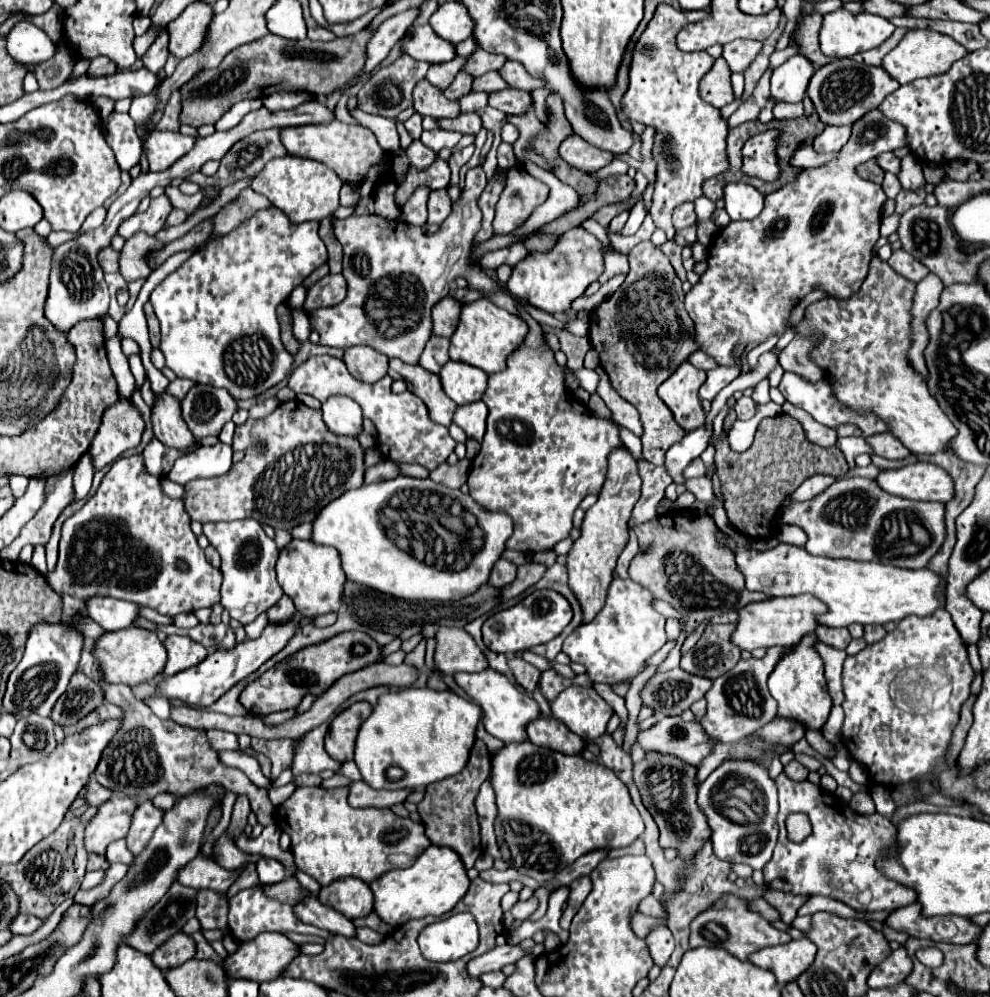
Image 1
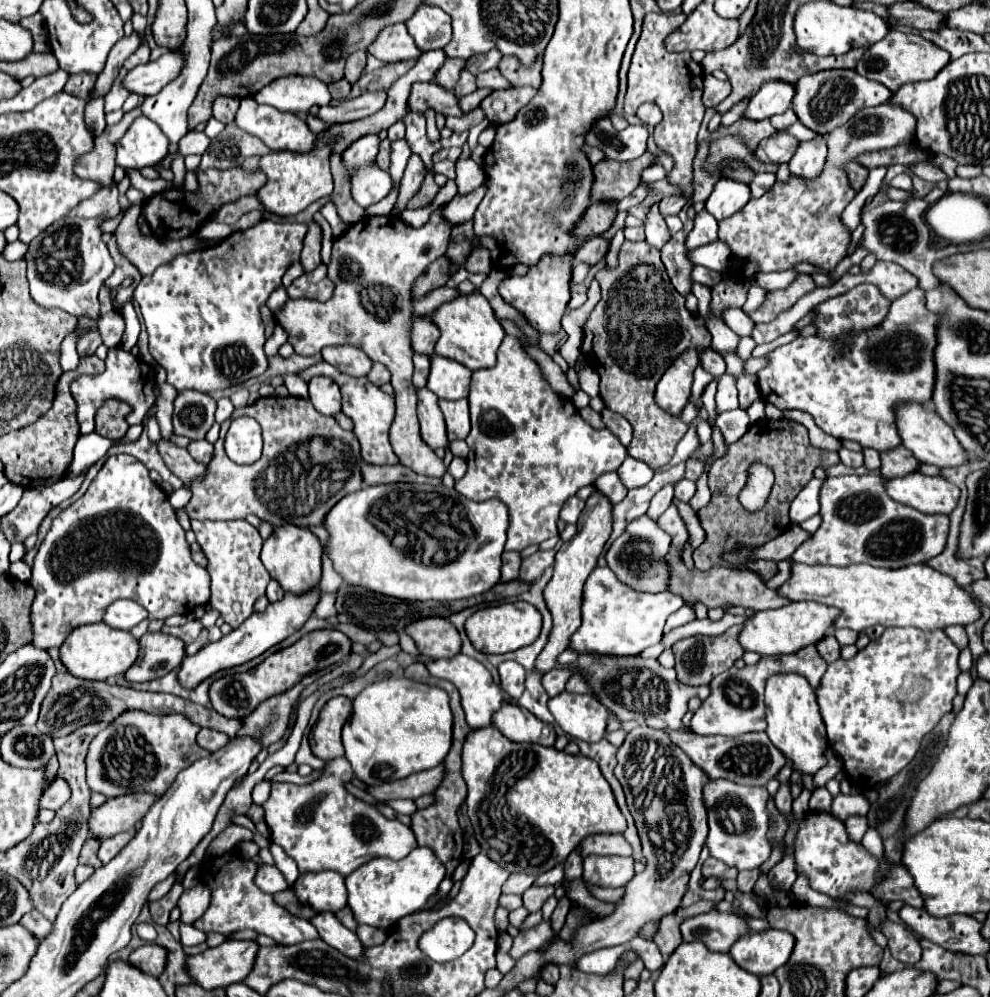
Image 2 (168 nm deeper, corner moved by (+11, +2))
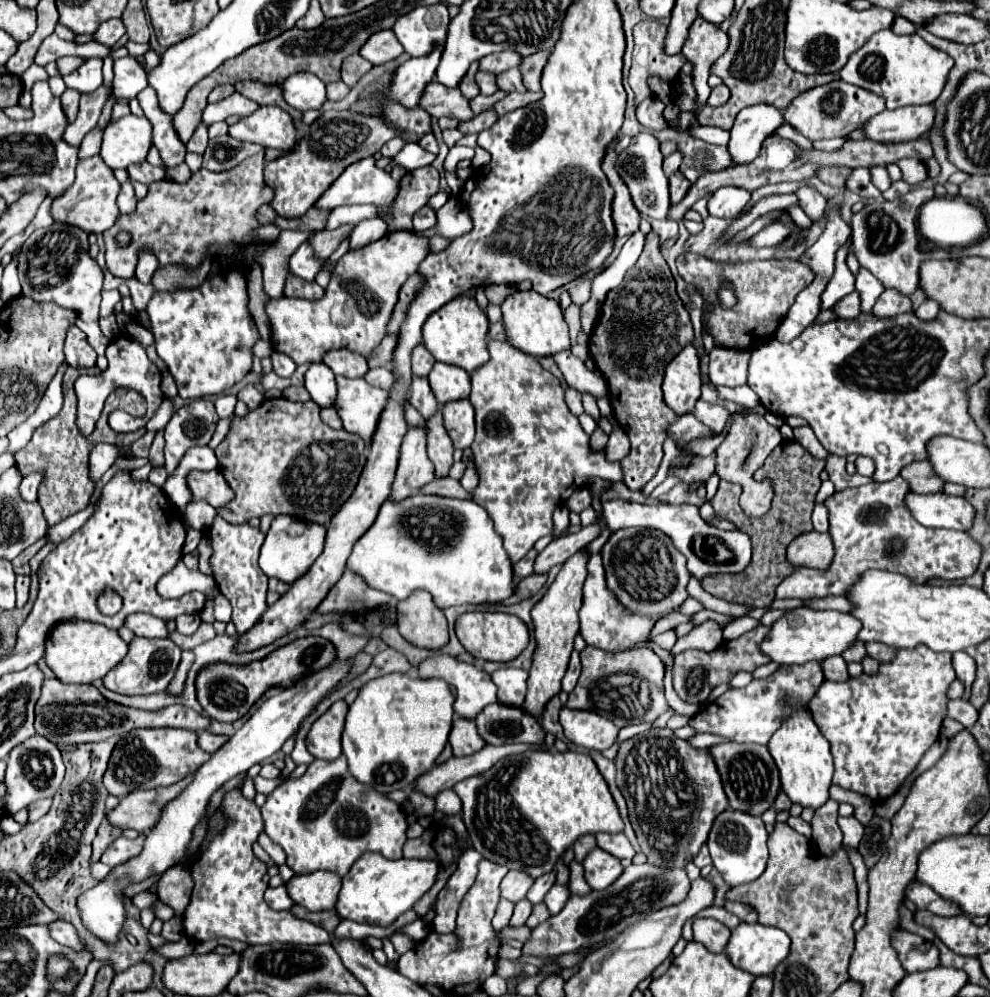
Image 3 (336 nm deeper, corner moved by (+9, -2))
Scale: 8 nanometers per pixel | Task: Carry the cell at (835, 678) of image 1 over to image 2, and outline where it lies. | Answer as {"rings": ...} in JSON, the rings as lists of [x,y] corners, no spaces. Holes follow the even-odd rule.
{"rings":[[[814,645],[802,647],[796,653],[788,655],[764,655],[756,665],[744,665],[742,669],[730,667],[728,671],[716,675],[710,681],[710,695],[704,699],[700,709],[694,713],[690,721],[690,729],[696,733],[706,733],[706,735],[742,735],[750,731],[764,731],[766,721],[764,721],[764,683],[770,675],[776,673],[788,673],[788,671],[798,671],[800,675],[806,675],[808,683],[816,689],[820,684],[820,679],[826,671],[828,663],[820,657]]]}

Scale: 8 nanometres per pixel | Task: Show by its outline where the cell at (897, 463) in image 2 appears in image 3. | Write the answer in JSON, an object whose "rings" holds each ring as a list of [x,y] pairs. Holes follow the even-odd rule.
{"rings":[[[914,461],[910,467],[904,467],[900,475],[910,483],[914,493],[932,495],[944,491],[944,481],[934,473],[930,461]]]}

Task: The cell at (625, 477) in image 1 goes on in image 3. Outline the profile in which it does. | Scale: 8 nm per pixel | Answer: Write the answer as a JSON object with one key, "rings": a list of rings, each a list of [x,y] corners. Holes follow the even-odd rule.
{"rings":[[[578,551],[574,553],[562,567],[562,571],[558,573],[558,577],[554,579],[554,583],[548,587],[546,595],[534,605],[532,609],[532,623],[534,623],[534,639],[536,639],[536,651],[532,655],[532,669],[530,669],[530,677],[528,677],[528,693],[526,693],[526,701],[524,701],[524,709],[534,715],[540,717],[544,713],[546,703],[558,695],[562,677],[568,669],[568,659],[570,659],[570,651],[574,649],[574,637],[580,631],[580,619],[578,619],[578,611],[582,607],[582,585],[586,581],[586,559],[588,553]]]}

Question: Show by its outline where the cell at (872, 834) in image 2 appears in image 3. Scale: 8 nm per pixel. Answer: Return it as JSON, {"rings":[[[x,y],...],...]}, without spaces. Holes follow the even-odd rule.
{"rings":[[[902,929],[892,935],[892,941],[906,973],[926,971],[940,965],[938,947],[932,941],[926,941],[920,935]]]}

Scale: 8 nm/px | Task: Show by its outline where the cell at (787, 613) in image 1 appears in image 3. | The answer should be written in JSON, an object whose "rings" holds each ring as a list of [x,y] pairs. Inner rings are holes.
{"rings":[[[800,607],[788,611],[782,619],[778,619],[772,625],[770,635],[762,641],[762,651],[780,665],[824,661],[828,657],[842,655],[846,649],[850,649],[858,639],[860,629],[862,623],[854,615],[840,613],[840,611],[814,611],[810,607]]]}

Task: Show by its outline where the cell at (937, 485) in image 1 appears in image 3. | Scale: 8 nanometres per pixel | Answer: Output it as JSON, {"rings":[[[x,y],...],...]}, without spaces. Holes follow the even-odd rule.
{"rings":[[[910,493],[906,497],[906,505],[920,525],[932,529],[968,531],[974,521],[974,507],[964,497],[952,497],[946,493]]]}

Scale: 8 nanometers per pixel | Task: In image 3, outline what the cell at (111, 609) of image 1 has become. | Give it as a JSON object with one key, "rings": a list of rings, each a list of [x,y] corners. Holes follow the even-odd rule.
{"rings":[[[146,613],[128,615],[124,625],[128,629],[132,629],[134,635],[138,635],[138,637],[148,637],[148,639],[164,639],[164,637],[168,637],[166,621],[162,621],[162,619],[154,617],[154,615],[146,615]]]}

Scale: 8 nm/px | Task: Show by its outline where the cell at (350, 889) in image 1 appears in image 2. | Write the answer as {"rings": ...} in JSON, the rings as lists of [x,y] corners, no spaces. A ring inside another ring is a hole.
{"rings":[[[336,871],[304,873],[294,883],[296,897],[310,905],[314,911],[340,911],[348,903],[348,891],[344,877]]]}

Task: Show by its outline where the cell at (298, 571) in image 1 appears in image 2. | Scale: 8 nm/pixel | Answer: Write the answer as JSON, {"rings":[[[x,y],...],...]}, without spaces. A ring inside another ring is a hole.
{"rings":[[[278,527],[274,533],[264,541],[262,547],[262,563],[272,579],[280,583],[286,593],[302,595],[318,587],[322,577],[322,545],[316,535],[312,535],[304,527]]]}

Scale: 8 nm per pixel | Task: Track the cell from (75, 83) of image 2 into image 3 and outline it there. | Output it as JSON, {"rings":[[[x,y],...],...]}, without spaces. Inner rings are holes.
{"rings":[[[70,89],[64,91],[64,95],[62,95],[62,109],[64,109],[64,113],[66,113],[68,123],[72,123],[72,121],[76,119],[76,113],[78,113],[78,101],[80,101],[78,91],[70,91]]]}

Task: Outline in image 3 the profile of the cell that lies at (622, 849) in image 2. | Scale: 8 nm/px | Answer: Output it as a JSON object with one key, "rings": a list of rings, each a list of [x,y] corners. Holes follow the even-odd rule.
{"rings":[[[598,833],[596,839],[598,839],[600,849],[608,851],[610,855],[614,855],[618,859],[632,861],[632,857],[636,855],[636,851],[632,849],[632,845],[630,845],[630,841],[626,839],[624,833],[614,833],[614,835],[612,833]]]}

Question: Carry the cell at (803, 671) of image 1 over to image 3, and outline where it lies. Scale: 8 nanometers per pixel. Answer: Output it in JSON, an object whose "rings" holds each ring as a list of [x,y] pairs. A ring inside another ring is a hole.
{"rings":[[[794,711],[794,715],[790,715],[790,719],[772,735],[768,749],[780,769],[780,787],[792,803],[816,811],[830,799],[828,789],[834,775],[832,753],[830,745],[820,735],[810,711]]]}

